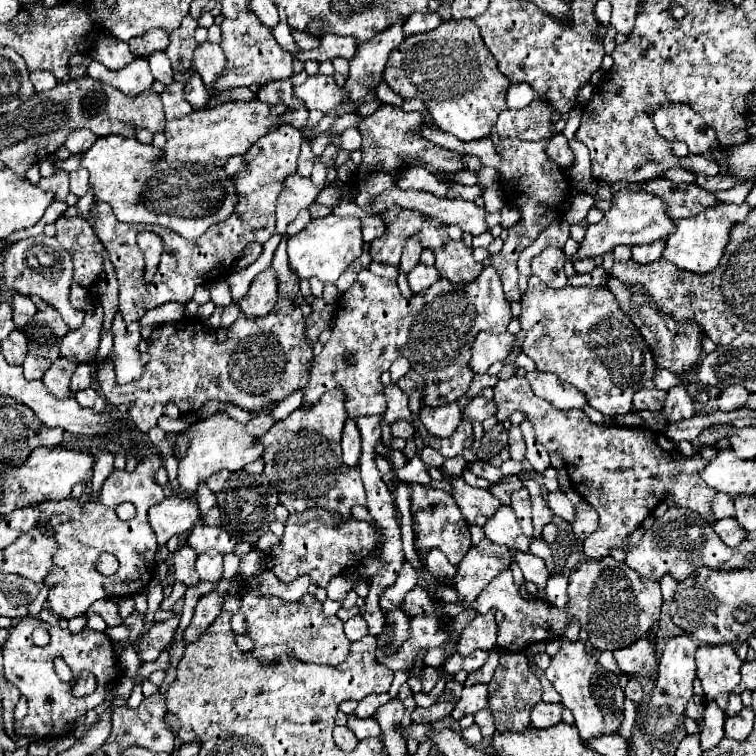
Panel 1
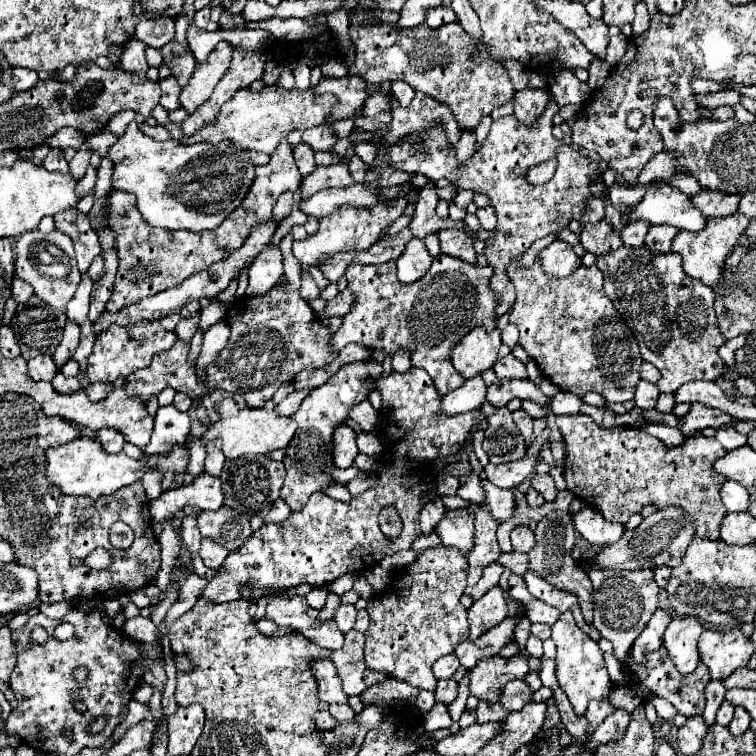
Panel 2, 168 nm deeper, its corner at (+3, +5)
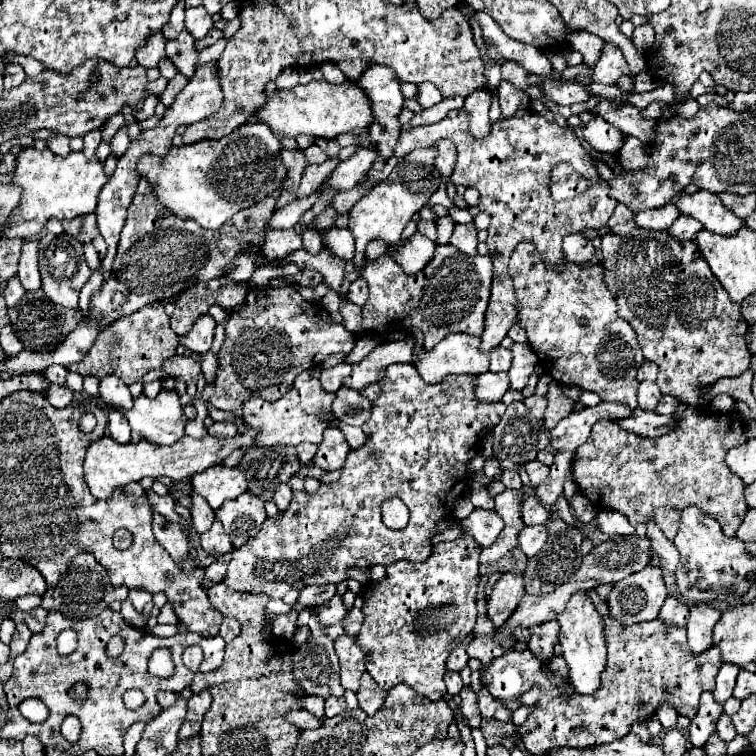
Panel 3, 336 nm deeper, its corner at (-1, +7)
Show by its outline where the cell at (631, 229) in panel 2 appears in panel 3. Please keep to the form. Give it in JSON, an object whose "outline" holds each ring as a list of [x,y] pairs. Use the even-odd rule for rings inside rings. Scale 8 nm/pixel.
{"outline":[[[666,204],[662,208],[654,208],[654,210],[646,210],[646,212],[638,212],[634,222],[638,228],[646,228],[646,230],[666,230],[670,228],[670,224],[678,218],[678,208],[674,208],[672,204]]]}

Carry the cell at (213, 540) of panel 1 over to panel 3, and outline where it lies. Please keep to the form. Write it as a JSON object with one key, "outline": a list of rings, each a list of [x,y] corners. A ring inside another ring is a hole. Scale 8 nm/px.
{"outline":[[[248,492],[240,494],[232,502],[226,502],[214,514],[222,522],[234,546],[242,546],[250,536],[256,536],[262,522],[266,520],[264,500],[258,500],[258,496]]]}

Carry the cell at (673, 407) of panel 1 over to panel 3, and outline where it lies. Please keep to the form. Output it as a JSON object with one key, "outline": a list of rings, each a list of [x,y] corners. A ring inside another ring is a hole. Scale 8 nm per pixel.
{"outline":[[[634,228],[628,236],[604,234],[602,256],[606,268],[604,280],[618,302],[618,314],[636,330],[644,358],[658,364],[660,372],[656,384],[666,396],[674,396],[684,404],[704,404],[698,398],[700,388],[710,386],[724,376],[738,376],[748,368],[750,358],[744,342],[748,324],[738,314],[738,304],[726,296],[726,290],[718,284],[716,276],[712,276],[708,264],[698,256],[698,248],[694,248],[692,242],[676,242],[672,236],[666,236],[666,232]]]}

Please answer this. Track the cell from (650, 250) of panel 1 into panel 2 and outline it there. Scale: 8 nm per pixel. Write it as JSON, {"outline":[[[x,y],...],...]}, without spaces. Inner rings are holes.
{"outline":[[[652,226],[644,244],[654,252],[670,252],[672,240],[680,230],[676,226]]]}

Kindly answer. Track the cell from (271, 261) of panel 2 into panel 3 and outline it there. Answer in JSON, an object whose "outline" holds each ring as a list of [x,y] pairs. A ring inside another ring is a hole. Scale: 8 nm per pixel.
{"outline":[[[274,230],[270,236],[266,236],[262,254],[268,262],[282,262],[298,248],[302,248],[302,236],[296,230]]]}

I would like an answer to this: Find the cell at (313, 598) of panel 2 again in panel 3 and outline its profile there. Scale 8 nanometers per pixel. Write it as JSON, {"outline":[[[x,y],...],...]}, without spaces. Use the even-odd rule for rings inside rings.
{"outline":[[[310,616],[308,626],[312,630],[312,638],[308,644],[294,650],[294,672],[302,688],[310,696],[344,696],[346,690],[340,684],[340,666],[332,640],[324,636],[322,624],[316,616]]]}

